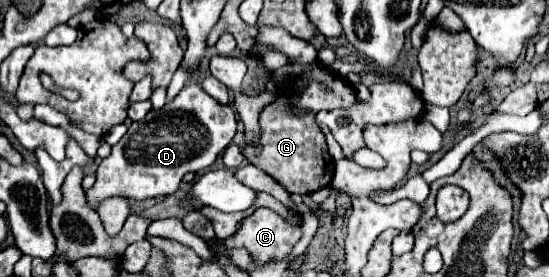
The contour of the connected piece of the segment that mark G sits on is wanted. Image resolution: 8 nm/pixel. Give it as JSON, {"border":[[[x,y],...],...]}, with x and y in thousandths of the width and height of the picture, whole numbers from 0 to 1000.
{"border":[[[506,354],[503,368],[481,390],[474,419],[474,455],[477,455],[474,534],[463,534],[448,556],[455,592],[488,621],[532,700],[536,693],[568,700],[583,679],[601,671],[605,628],[608,628],[608,585],[597,556],[590,477],[572,440],[572,412],[557,412],[543,426],[532,404],[525,404],[521,368]]]}

